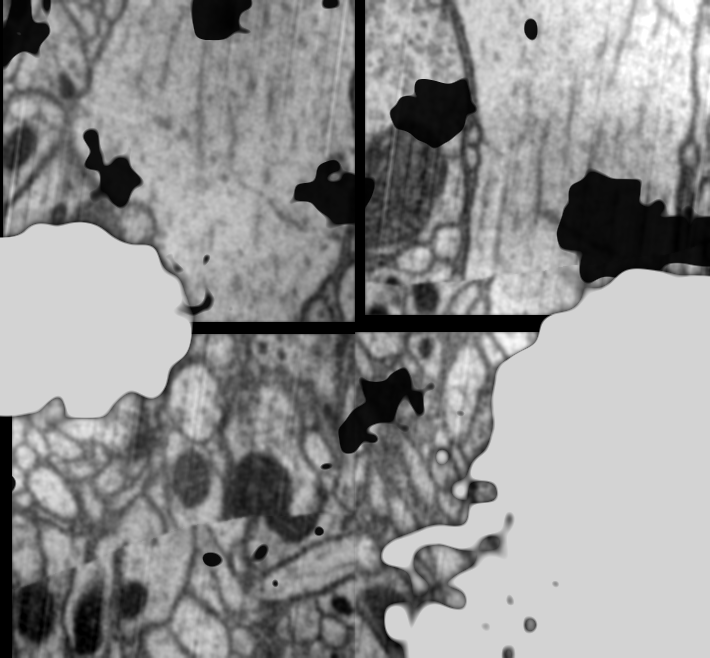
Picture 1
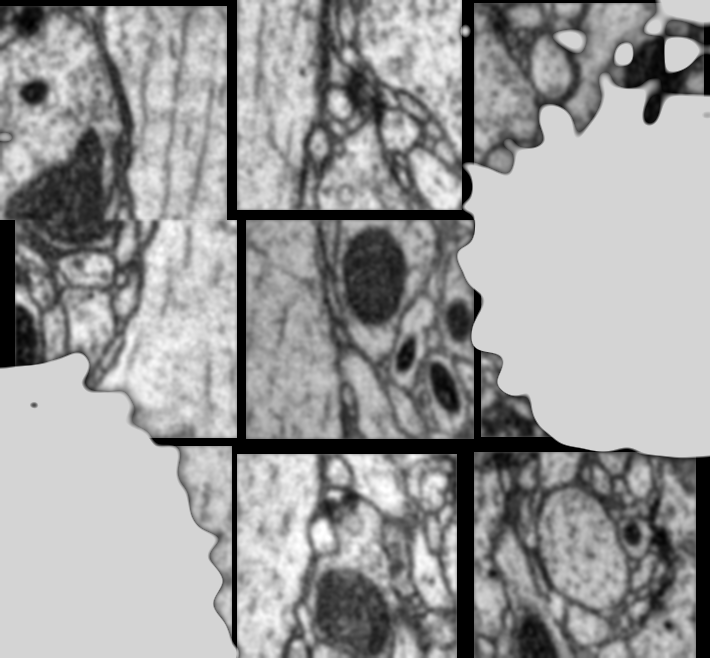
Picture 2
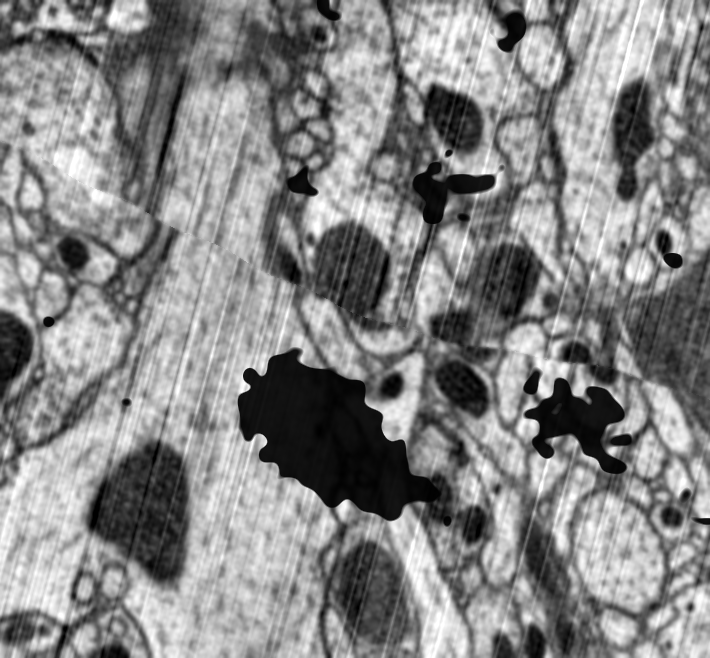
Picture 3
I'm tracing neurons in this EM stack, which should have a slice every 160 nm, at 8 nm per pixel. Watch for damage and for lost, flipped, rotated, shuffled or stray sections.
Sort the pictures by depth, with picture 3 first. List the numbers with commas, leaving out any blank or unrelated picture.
3, 2, 1

